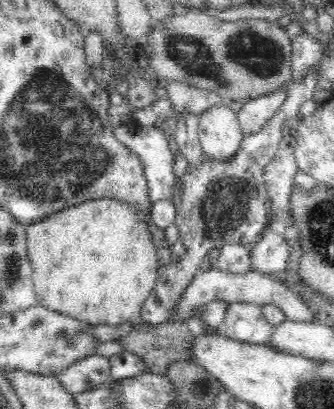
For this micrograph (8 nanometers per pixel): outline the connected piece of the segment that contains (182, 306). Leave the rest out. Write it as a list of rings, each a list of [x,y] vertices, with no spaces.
[[[215,266],[208,270],[200,270],[193,276],[188,283],[188,288],[184,290],[180,303],[177,303],[173,316],[170,321],[186,321],[190,317],[194,317],[196,308],[205,306],[208,302],[214,300],[222,300],[228,304],[236,302],[254,303],[256,305],[273,305],[280,308],[284,312],[286,320],[292,322],[317,322],[314,312],[302,301],[298,290],[290,289],[284,281],[277,279],[275,275],[266,275],[258,273],[251,269],[242,274],[226,274]]]

